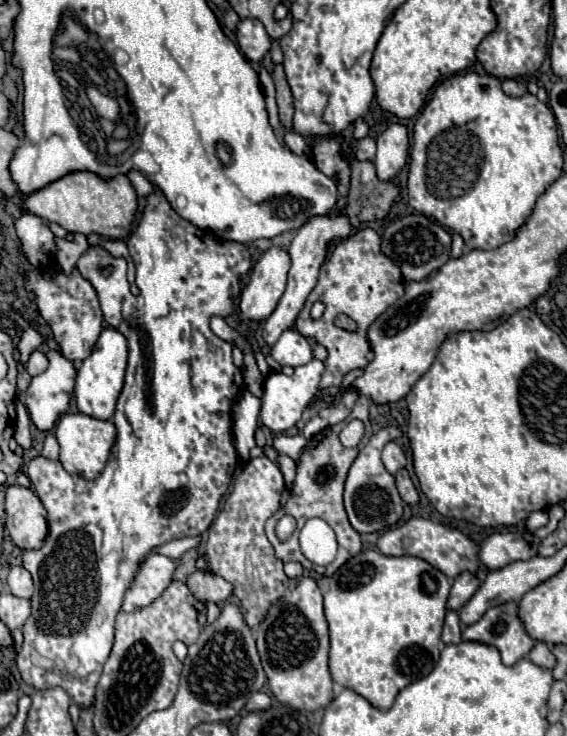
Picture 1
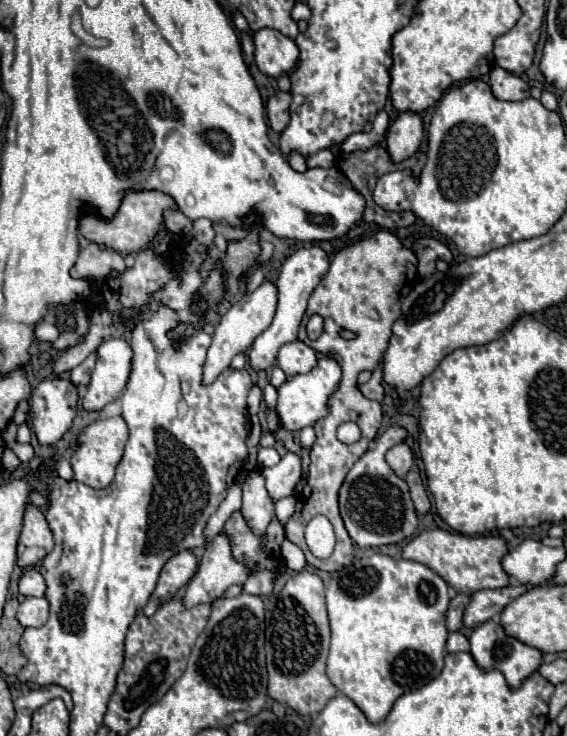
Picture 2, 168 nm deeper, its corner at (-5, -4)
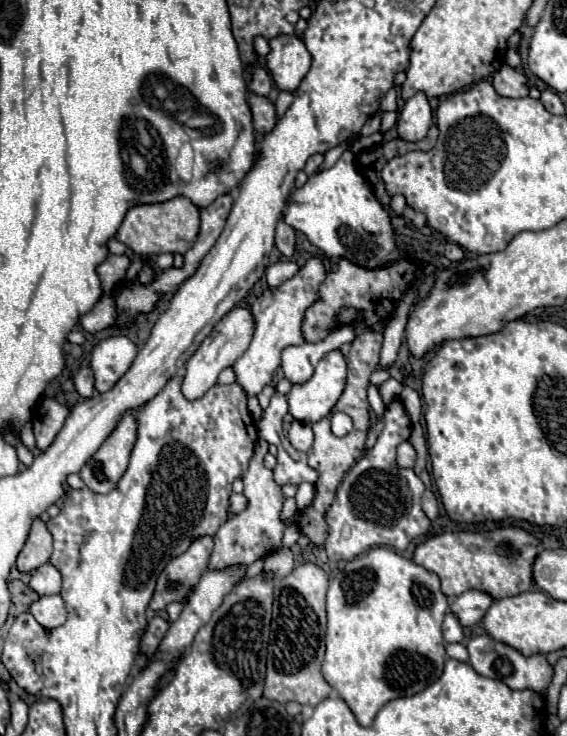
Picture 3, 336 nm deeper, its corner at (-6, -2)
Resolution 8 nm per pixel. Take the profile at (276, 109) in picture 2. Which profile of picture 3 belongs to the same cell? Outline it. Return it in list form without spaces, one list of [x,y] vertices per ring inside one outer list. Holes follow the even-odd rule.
[[[249,95],[247,103],[251,107],[253,113],[253,129],[257,133],[269,133],[275,127],[275,105],[267,99],[267,97],[259,97],[259,95]]]

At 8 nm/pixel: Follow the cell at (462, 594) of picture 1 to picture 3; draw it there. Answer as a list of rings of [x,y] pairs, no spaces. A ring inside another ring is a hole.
[[[453,613],[445,615],[443,621],[443,637],[447,643],[461,643],[463,641],[463,627],[459,625],[459,621],[455,619]]]

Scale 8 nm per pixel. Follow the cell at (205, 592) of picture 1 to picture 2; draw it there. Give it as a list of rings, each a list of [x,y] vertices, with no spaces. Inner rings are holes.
[[[260,571],[248,577],[242,591],[250,595],[266,595],[266,593],[272,593],[272,587],[274,587],[274,573]]]

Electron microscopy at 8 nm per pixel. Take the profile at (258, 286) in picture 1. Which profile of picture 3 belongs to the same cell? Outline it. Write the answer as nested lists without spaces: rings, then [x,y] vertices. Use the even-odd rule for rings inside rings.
[[[235,307],[231,313],[227,313],[211,331],[211,335],[205,337],[205,341],[199,345],[199,349],[195,351],[195,355],[185,363],[185,371],[183,371],[183,383],[181,383],[181,393],[183,397],[187,397],[189,401],[203,397],[215,383],[217,383],[217,375],[225,369],[231,367],[247,349],[247,345],[251,343],[251,333],[253,333],[253,317],[249,309],[243,307]]]

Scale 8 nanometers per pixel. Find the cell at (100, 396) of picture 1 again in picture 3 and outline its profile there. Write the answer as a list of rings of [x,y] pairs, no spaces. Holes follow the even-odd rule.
[[[125,335],[103,339],[91,353],[91,369],[95,373],[95,389],[105,393],[129,369],[137,355],[135,343]]]

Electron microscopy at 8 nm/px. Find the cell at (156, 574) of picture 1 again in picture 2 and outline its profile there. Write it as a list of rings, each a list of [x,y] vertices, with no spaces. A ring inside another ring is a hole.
[[[180,551],[174,557],[170,557],[166,561],[166,565],[162,567],[158,585],[156,585],[150,601],[142,609],[142,613],[146,617],[154,615],[162,603],[170,601],[192,579],[194,573],[196,573],[196,557],[190,551]]]

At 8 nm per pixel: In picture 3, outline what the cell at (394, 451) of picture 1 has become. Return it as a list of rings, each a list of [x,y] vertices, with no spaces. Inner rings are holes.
[[[405,441],[397,447],[397,463],[401,467],[413,467],[415,465],[415,449],[409,441]]]

